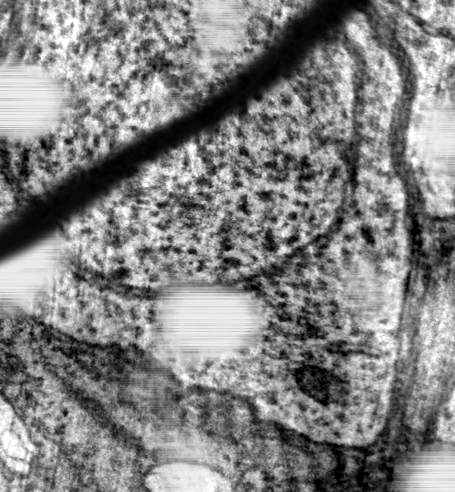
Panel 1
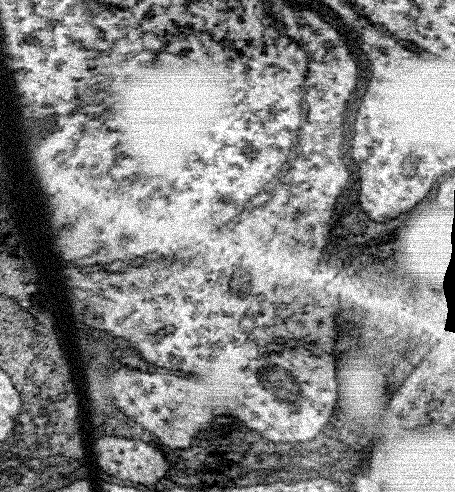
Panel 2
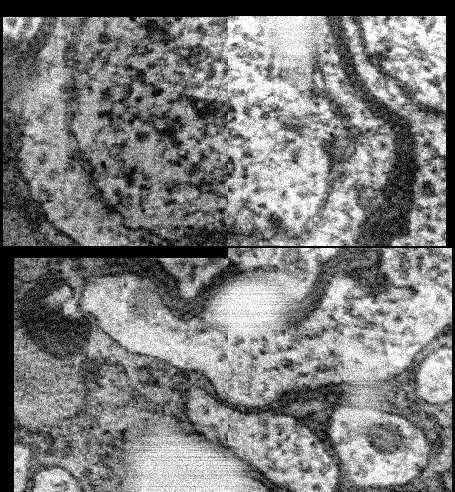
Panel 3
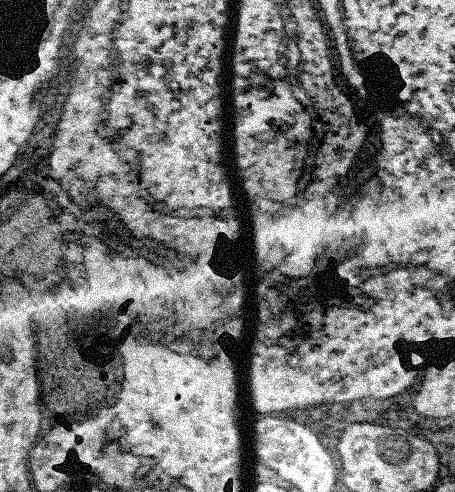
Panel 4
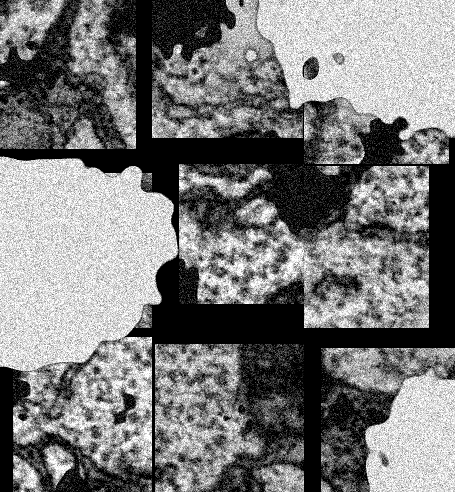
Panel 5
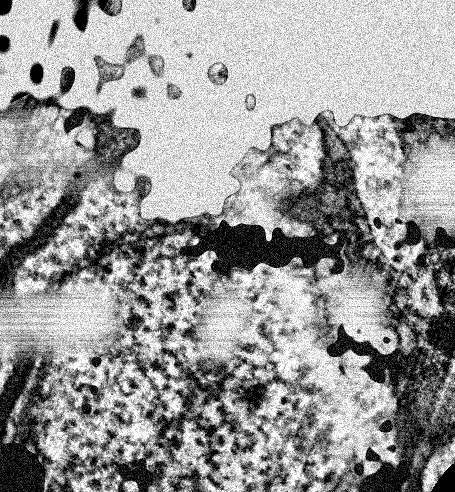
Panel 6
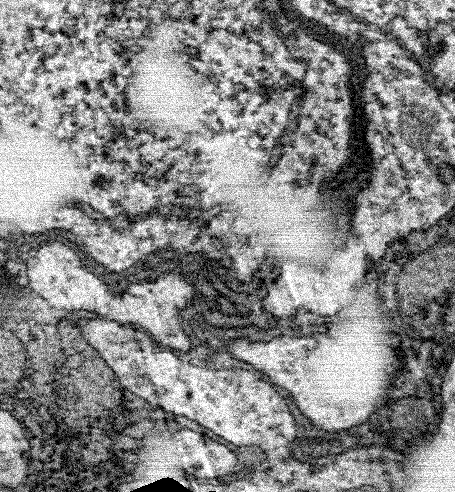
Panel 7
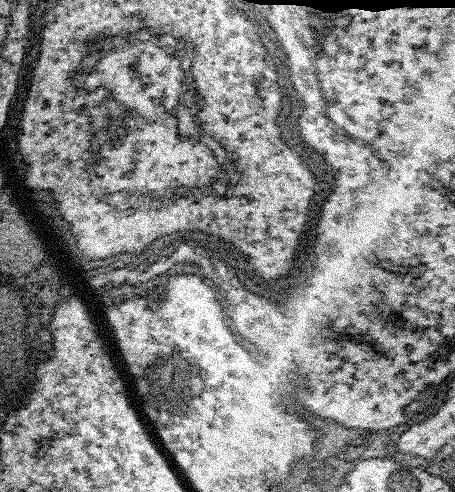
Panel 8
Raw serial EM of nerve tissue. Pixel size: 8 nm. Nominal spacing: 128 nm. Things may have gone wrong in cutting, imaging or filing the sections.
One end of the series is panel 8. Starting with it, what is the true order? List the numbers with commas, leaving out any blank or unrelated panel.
8, 5, 4, 3, 7, 6, 2, 1

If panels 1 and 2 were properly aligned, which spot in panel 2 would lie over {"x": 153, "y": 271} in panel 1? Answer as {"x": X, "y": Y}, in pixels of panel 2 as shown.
{"x": 107, "y": 265}

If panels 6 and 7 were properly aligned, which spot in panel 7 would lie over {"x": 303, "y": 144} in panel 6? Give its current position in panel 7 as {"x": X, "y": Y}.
{"x": 215, "y": 336}

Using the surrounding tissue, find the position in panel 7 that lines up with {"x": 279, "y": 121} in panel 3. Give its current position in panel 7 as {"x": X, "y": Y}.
{"x": 215, "y": 61}

